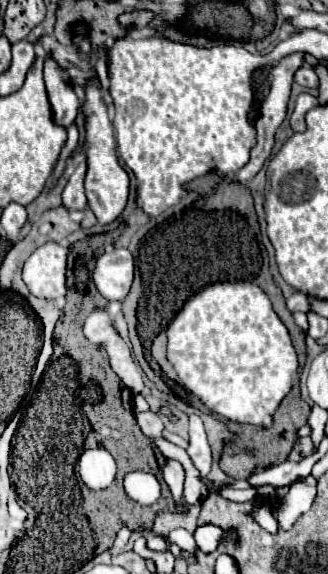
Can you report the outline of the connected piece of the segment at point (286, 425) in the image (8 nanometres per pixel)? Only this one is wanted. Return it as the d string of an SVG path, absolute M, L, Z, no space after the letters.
M295 381L291 393L279 405L275 419L273 419L273 425L269 429L261 429L261 427L255 427L255 425L239 425L239 423L227 421L227 427L235 433L235 441L231 445L227 445L225 451L223 451L223 457L221 457L221 463L219 463L221 469L231 479L249 479L249 475L257 467L273 467L273 465L287 461L293 445L297 443L297 431L299 431L299 427L307 425L309 413L311 413L311 409L299 397L299 385Z

